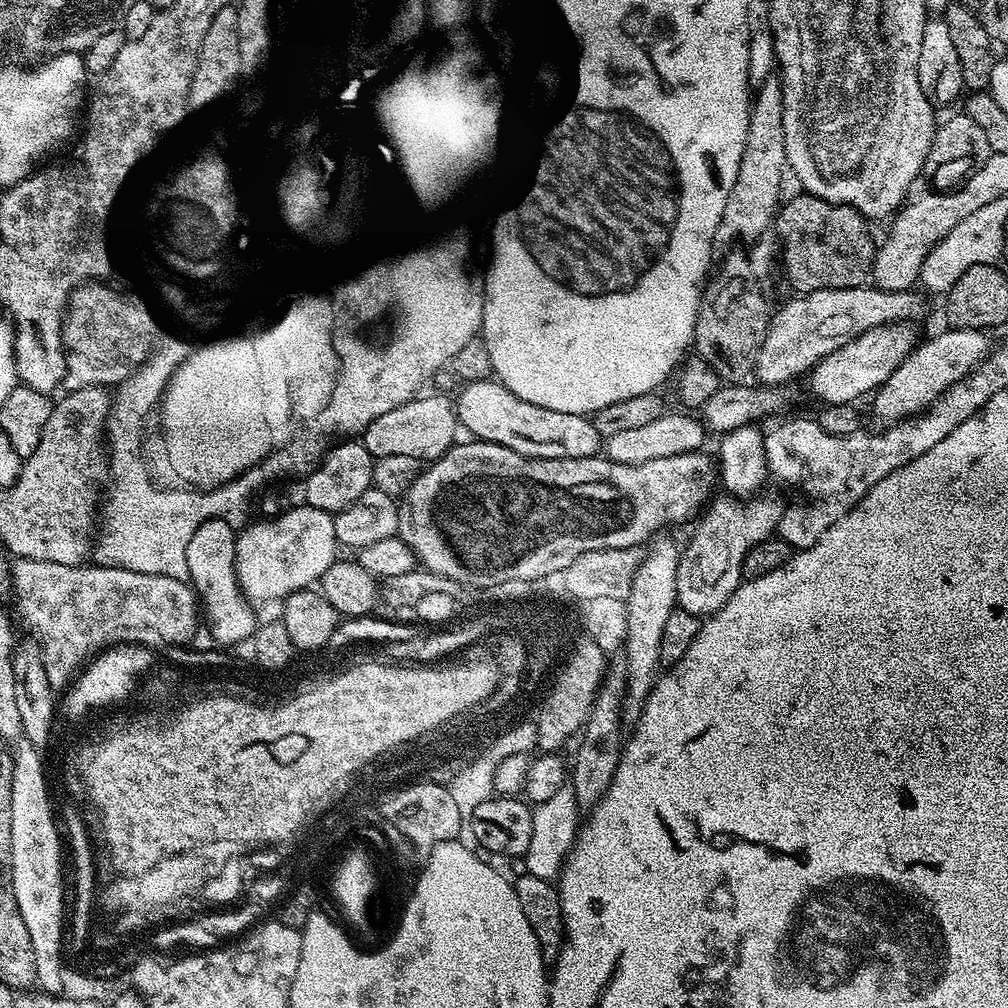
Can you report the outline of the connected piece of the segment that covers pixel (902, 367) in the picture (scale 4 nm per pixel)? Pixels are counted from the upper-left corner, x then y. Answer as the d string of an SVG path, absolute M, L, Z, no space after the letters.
M952 328L948 332L940 332L937 336L932 336L928 341L917 343L912 353L904 359L898 366L898 370L894 370L894 374L890 374L890 378L886 378L886 382L882 387L876 389L872 400L872 412L878 419L883 422L895 422L898 420L906 420L915 418L921 412L925 412L939 396L943 396L944 392L951 384L957 384L962 378L966 378L986 357L990 354L990 344L988 348L988 340L983 331L979 328Z

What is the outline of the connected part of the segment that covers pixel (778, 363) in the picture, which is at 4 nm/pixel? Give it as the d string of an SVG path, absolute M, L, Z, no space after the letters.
M875 286L850 288L823 288L797 295L777 313L773 313L769 321L766 341L759 351L756 363L755 377L765 387L781 387L792 382L796 376L804 375L826 356L840 349L856 337L860 337L866 330L877 328L880 325L908 322L915 320L922 312L922 302L915 291L882 291Z

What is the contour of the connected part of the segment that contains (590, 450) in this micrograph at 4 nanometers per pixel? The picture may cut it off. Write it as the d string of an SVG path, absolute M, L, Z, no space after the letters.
M499 382L469 383L458 400L458 417L463 431L473 432L477 441L501 444L533 460L577 460L597 455L602 448L602 437L587 415L579 416L558 410L546 410L518 398L509 388Z

